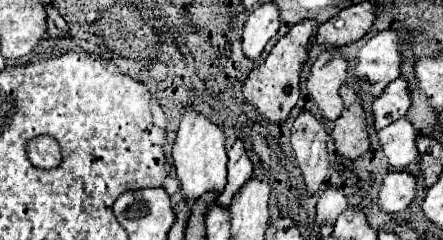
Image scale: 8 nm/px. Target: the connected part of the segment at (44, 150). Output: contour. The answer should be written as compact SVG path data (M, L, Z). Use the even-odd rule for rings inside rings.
M47 135L29 141L27 157L29 157L29 161L33 161L33 165L37 165L41 169L51 169L61 163L59 145L53 137L47 137Z

